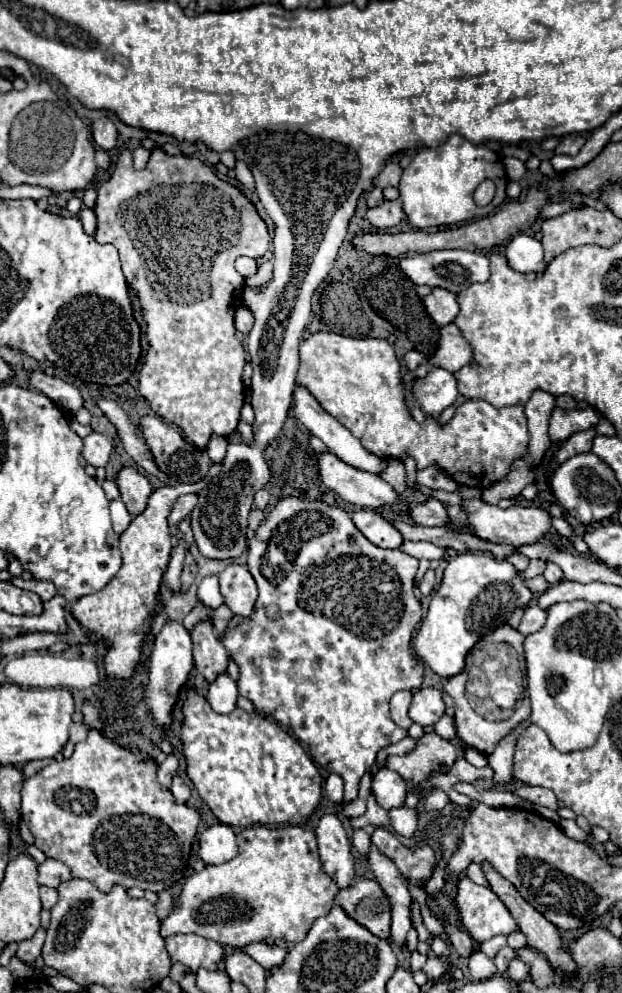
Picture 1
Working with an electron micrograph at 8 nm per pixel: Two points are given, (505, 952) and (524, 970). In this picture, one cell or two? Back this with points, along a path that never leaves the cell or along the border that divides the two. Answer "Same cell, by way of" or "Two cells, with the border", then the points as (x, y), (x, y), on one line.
Two cells, with the border (504, 975), (507, 971), (508, 963), (511, 962), (512, 959), (519, 957)

